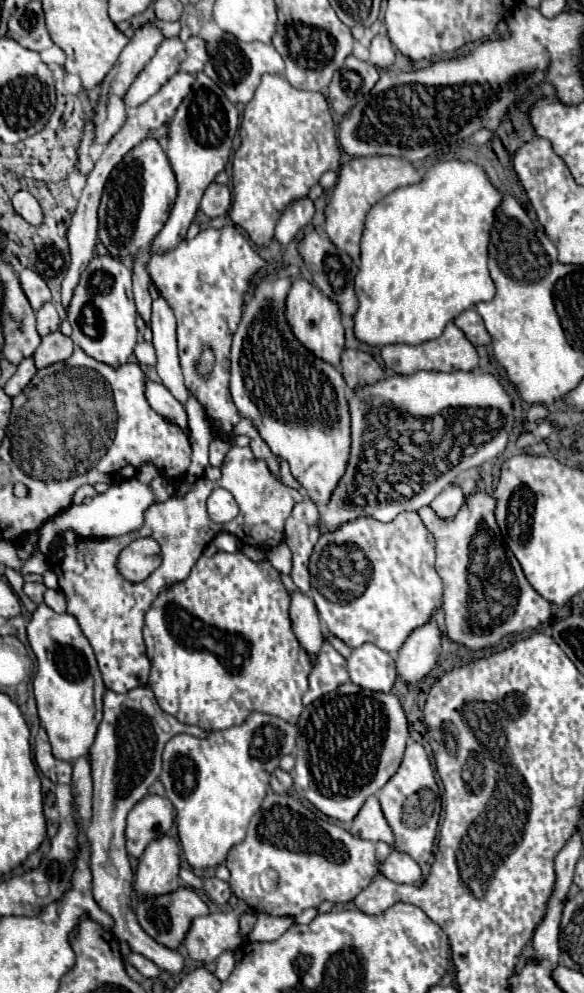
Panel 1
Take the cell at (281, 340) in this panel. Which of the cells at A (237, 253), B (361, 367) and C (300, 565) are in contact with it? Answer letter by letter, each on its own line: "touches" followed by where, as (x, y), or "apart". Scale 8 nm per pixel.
A: touches (230, 364)
B: touches (344, 379)
C: touches (311, 498)

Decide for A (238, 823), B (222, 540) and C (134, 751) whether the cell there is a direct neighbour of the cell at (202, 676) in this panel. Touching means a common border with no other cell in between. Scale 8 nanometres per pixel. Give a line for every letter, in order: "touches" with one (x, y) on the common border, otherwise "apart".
A: touches (247, 717)
B: touches (228, 551)
C: touches (169, 713)

